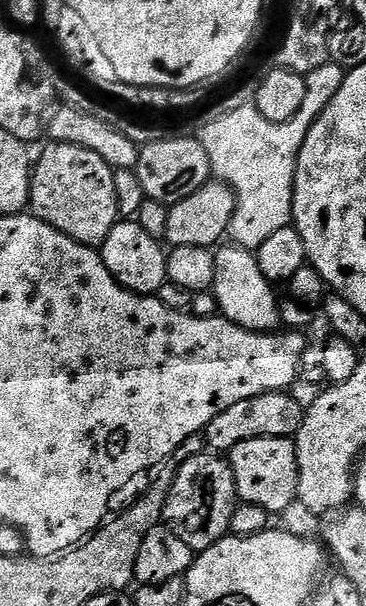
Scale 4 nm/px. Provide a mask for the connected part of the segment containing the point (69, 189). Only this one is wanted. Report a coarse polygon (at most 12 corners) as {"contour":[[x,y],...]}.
{"contour":[[53,141],[32,167],[30,212],[103,246],[120,218],[116,171]]}

